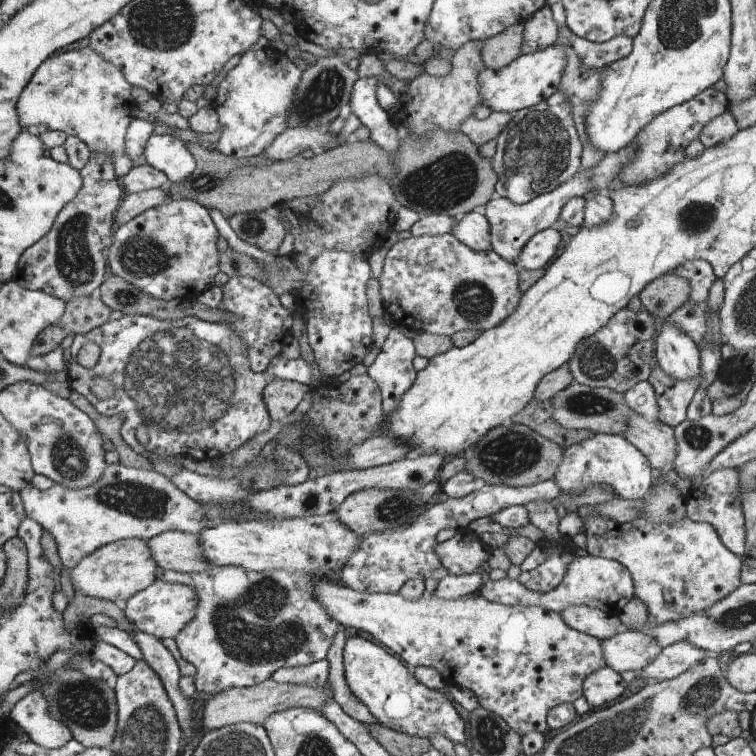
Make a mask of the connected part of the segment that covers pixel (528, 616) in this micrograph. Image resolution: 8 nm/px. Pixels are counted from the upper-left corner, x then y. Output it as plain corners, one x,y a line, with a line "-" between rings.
328,577
315,579
315,597
319,599
320,606
323,606
324,610
327,610
328,614
331,614
332,618
336,619
336,622
339,622
343,626
352,626
352,628
368,632
374,640
378,640
385,649
388,648
388,650
392,650
396,656
400,656
401,660
404,660
409,666
428,666
434,668
434,670
438,670
442,675
447,686
458,685
462,686
462,688
472,690
472,692
476,694
480,706
484,708
484,710
488,710
488,712
492,712
492,714
497,714
500,718
503,718
508,723
508,726
521,737
526,736
526,734
530,734
531,732
546,732
546,729
548,728
548,713
554,709
555,706
562,705
563,703
573,704
573,702
578,701
579,698
583,696
584,681
586,681
591,674
594,674
596,670
602,670
607,667
603,642
600,639
574,630
564,622
561,613
544,610
542,607
506,606
505,604
488,602
488,599
484,598
481,594
472,594
468,597
462,597
451,601
440,599
433,595
425,595
420,598
420,600
412,600
404,598
399,592
396,594
368,594
352,590

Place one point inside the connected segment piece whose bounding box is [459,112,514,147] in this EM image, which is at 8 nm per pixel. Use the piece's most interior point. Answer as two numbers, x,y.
481,131

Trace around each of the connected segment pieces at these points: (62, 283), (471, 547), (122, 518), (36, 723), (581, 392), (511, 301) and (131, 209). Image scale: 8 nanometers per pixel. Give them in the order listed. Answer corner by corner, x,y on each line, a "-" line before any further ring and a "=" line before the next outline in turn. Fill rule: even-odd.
90,153
90,160
79,171
84,174
84,190
80,190
76,200
64,206
55,218
51,232
27,248
20,257
18,272
13,277
13,281
22,288
46,292
64,302
98,294
106,274
104,256
112,245
114,210
122,198
115,165
108,153
=
457,531
453,538
437,544
435,551
448,575
466,575
481,569
487,571
490,552
479,537
468,532
=
120,463
108,465
103,477
87,489
72,490
60,483
40,489
31,484
20,494
23,494
28,516
54,536
61,564
71,569
114,541
129,538
149,541
168,531
199,534
207,520
200,503
180,490
171,479
156,471
=
40,688
35,689
18,700
8,718
19,728
24,728
35,743
57,749
68,745
74,735
62,722
50,716
48,701
=
573,381
561,394
553,399
552,418
570,430
590,430
593,433
608,433
611,435
621,435
628,428
630,416
636,412
628,406
625,394
614,392
606,387
589,387
579,382
=
453,234
411,236
395,242
379,280
385,312
400,328
449,337
460,330
486,332
507,321
523,296
519,282
517,265
493,250
476,252
=
168,184
164,187
154,188
143,193
128,193
124,198
124,204
120,206
119,213
116,214
116,222
119,225
136,218
139,214
148,209
156,208
169,200
170,190

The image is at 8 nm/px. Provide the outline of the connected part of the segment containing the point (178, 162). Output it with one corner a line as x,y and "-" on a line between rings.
170,135
150,136
144,146
144,158
150,166
164,171
174,184
192,176
197,165
185,143

